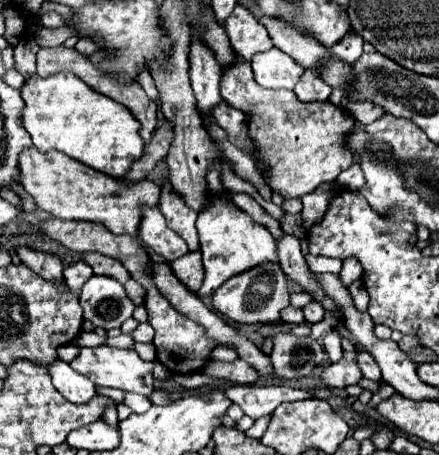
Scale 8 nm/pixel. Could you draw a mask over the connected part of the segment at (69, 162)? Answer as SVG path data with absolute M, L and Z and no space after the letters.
M35 147L23 151L19 155L21 179L19 183L25 191L35 199L35 203L51 213L57 219L75 219L75 221L91 221L105 225L115 235L139 235L139 221L143 217L145 207L157 207L161 189L153 181L135 181L135 185L127 185L127 181L119 181L99 173L59 151L39 153Z

